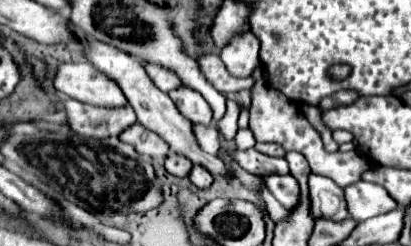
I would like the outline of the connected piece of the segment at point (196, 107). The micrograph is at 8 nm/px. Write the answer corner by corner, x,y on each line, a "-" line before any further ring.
181,87
181,89
171,91
169,97
173,99
173,103
181,111
181,115
185,115
191,123
201,123
201,125
211,123
211,107
201,97
201,93
193,91
189,87

